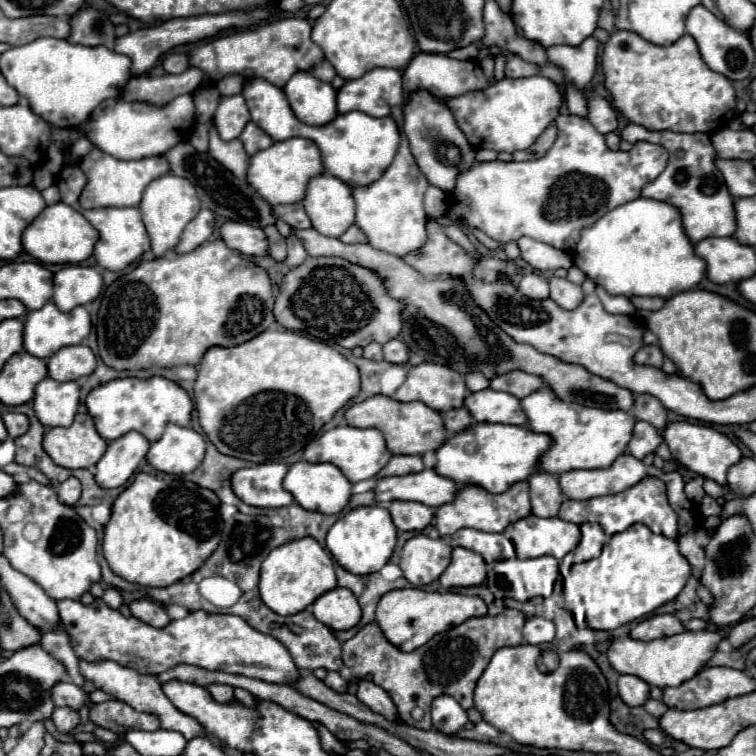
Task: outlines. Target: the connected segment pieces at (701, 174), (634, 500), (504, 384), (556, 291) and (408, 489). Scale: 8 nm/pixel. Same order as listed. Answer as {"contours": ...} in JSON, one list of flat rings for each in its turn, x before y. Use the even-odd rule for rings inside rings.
{"contours":[[[629,123,621,131,621,139,629,143,647,141,663,145,669,153,669,163,665,171,643,189,643,197,665,201,675,205,683,215,685,233,693,243,699,243,707,237,731,237,737,229,733,197,729,195,721,171,715,167,715,149,707,133,673,133,673,131,649,131,641,125]],[[647,477,647,479,639,481,637,485,633,485,631,489,627,489,623,493,615,493,615,495,593,497,587,501,569,501,567,499,567,501,563,501,557,517,563,521,569,521,569,523,575,523,575,525,599,523,607,535,615,535,615,533,621,533,635,523,643,523,653,533,665,535,669,539,677,537,677,513,667,503,665,483,661,479,655,479,655,477]],[[511,371,507,375,499,375,499,377,495,377,491,381,491,389,511,393,511,395,515,395,519,399,523,399,529,393,537,391,541,385,543,385,543,381,539,377,523,373,523,371]],[[551,275,549,285,551,285,551,299,563,309,575,309,583,301,581,285,575,285,569,279]],[[423,469,419,473,409,473,403,477,385,477,375,485,375,497,379,503,387,501,417,501,429,507,441,507,457,497,459,485,439,475,435,469]]]}

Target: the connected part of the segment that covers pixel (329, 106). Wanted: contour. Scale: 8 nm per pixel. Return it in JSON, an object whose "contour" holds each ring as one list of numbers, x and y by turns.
{"contour":[[297,71,283,91,297,119,307,125,325,125,337,115,337,91,331,87,331,83,319,81,309,71]]}

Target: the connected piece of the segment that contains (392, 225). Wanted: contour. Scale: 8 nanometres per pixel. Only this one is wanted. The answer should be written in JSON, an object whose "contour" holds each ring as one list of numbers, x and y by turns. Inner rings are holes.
{"contour":[[403,133,399,151,397,151,393,163,389,165,389,169,381,175,381,179,377,179,371,185,353,187,353,197,355,197,355,205,357,205,355,223,367,233,371,247,387,251,397,257,405,257,407,253,423,247,423,243,427,239,427,233,425,233,427,217,423,211,423,195,425,195,427,187,429,187,429,181,419,171,413,155,411,155,409,141]]}

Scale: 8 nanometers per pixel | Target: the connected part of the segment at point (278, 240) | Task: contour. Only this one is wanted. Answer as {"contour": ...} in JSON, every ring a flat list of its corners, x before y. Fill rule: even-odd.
{"contour":[[267,225,263,231,267,233,267,239,269,239,269,255,271,255,275,261,283,261,283,259,287,257,285,237,281,237,281,233,277,231,275,225]]}

